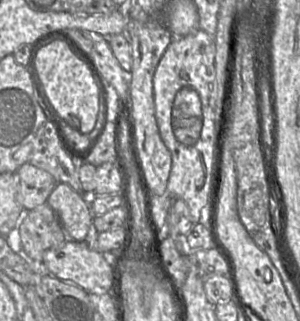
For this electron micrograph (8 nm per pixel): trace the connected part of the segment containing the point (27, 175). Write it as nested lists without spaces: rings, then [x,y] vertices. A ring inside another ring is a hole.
[[[30,163],[23,164],[17,174],[20,203],[26,212],[45,204],[57,185],[51,174]]]

